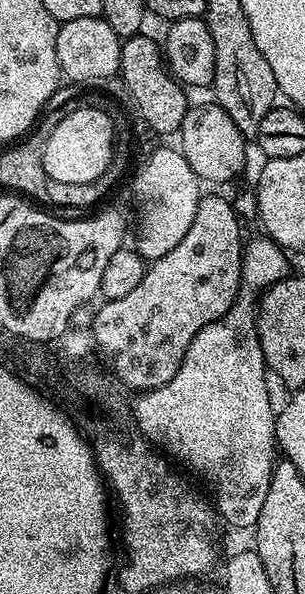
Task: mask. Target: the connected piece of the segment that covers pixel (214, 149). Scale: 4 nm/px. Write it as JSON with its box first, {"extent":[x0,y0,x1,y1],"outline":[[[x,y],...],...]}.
{"extent":[177,100,248,183],"outline":[[[208,100],[204,106],[192,105],[188,109],[177,132],[178,138],[178,149],[183,151],[185,160],[189,160],[189,168],[193,168],[195,175],[204,183],[231,182],[242,172],[247,162],[248,139],[237,132],[237,124],[229,120],[229,112],[225,112],[225,108],[221,108],[214,100]]]}

